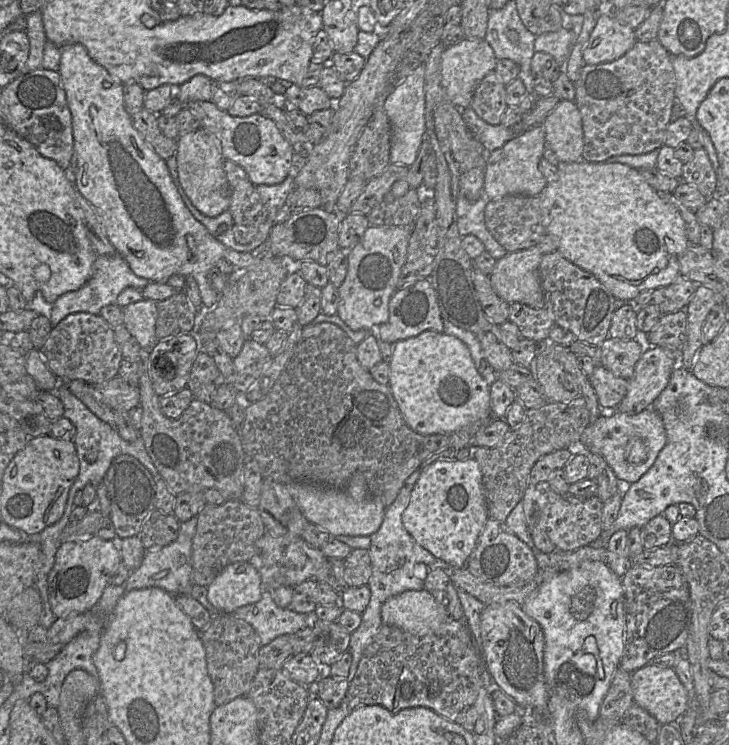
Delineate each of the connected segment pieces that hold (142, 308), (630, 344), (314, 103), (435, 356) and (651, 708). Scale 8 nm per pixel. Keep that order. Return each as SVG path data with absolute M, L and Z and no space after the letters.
M142 299L123 308L123 325L140 347L150 350L158 341L155 335L157 320L156 302Z
M639 332L638 337L636 339L631 340L614 339L611 337L608 337L606 340L604 340L600 345L601 348L600 365L610 370L616 376L628 380L633 375L635 366L645 349L645 345L641 341L640 334L646 333Z
M287 84L284 93L284 106L297 108L306 116L332 108L334 103L318 85L304 88L296 84Z
M427 330L393 344L388 386L407 426L421 435L451 434L477 420L496 418L491 414L490 386L476 370L468 347L445 333Z
M645 665L631 674L633 700L661 725L675 723L688 707L688 693L673 668Z

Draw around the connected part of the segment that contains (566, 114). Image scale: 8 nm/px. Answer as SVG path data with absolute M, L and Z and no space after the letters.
M562 100L543 122L546 148L551 149L560 162L572 163L582 159L583 127L580 111L574 101Z

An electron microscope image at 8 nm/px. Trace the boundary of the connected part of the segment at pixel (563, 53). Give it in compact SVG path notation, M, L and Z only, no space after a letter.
M562 27L557 31L536 36L534 49L536 52L551 54L555 58L560 72L565 73L567 60L575 41L575 33Z

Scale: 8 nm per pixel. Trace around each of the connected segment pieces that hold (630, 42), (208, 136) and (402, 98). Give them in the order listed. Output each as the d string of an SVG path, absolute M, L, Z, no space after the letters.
M602 12L598 18L589 40L583 49L583 61L588 65L612 62L629 51L636 42L635 30L617 20L612 12Z
M200 128L180 135L175 154L178 179L192 205L203 215L213 218L228 211L231 189L224 169L225 158L218 140L212 133Z
M425 63L413 71L385 99L383 107L391 124L390 164L410 168L416 160L426 131L425 120Z

